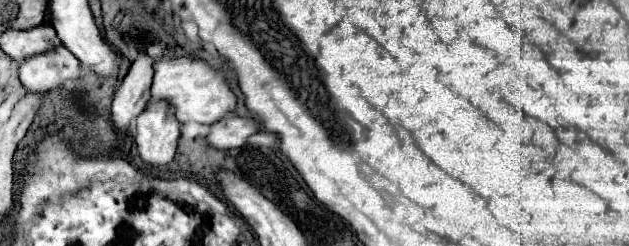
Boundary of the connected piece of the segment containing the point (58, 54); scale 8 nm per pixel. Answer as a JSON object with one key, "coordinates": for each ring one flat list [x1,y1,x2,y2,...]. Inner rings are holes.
{"coordinates":[[63,46,19,62,19,80,29,92,47,92,79,76,79,60]]}

